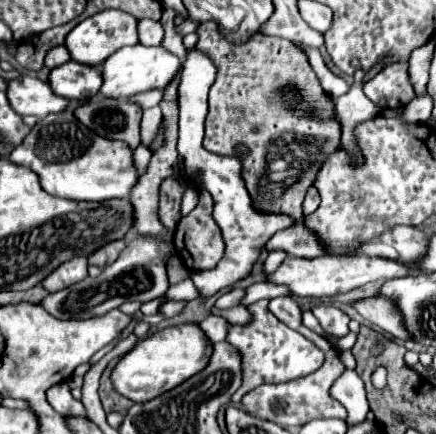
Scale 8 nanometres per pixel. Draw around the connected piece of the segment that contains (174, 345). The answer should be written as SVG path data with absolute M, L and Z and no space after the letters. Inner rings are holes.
M194 324L170 326L140 340L130 352L126 352L114 366L110 380L114 390L132 402L148 402L166 390L176 388L190 376L198 374L210 360L210 344L202 330Z

